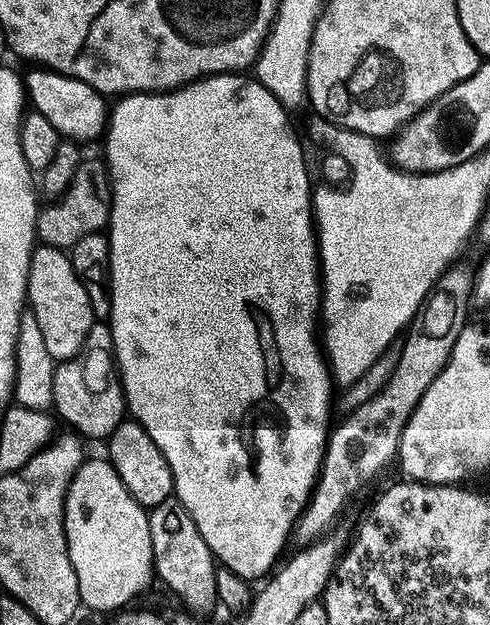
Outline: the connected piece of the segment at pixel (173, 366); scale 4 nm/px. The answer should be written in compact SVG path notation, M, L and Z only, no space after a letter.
M221 74L221 75L219 75L219 76L206 76L206 77L204 77L204 79L202 79L202 80L193 80L193 81L192 81L192 83L190 83L190 84L186 84L186 85L184 85L184 87L183 87L183 88L178 88L178 89L175 89L175 90L173 90L173 91L170 91L170 92L162 92L162 93L159 93L159 94L153 94L153 93L151 93L151 92L141 92L141 93L139 93L139 94L128 94L128 95L125 95L125 96L124 96L124 97L123 97L123 99L121 99L121 100L120 100L120 101L119 101L119 103L117 103L117 104L120 104L120 103L121 103L121 104L120 104L120 105L118 105L118 106L117 106L117 108L116 108L116 105L115 105L115 107L113 107L113 108L112 108L112 109L111 109L111 112L110 112L110 119L109 119L109 122L108 122L108 130L107 130L107 133L106 133L106 141L107 141L107 140L108 140L108 156L107 156L107 155L106 155L106 167L107 167L107 170L108 170L108 175L109 175L109 177L110 177L110 183L111 183L111 185L112 185L112 219L111 219L111 221L110 221L110 239L111 239L111 242L112 242L112 275L111 275L111 277L110 277L110 291L111 291L111 294L112 294L112 315L111 315L111 317L110 317L110 327L111 327L111 330L112 330L112 332L113 332L113 342L114 342L114 344L115 344L115 353L114 353L114 357L115 357L115 363L116 363L116 364L117 364L117 365L118 365L118 373L119 373L119 378L120 378L120 381L121 381L121 383L122 383L122 384L123 384L123 386L124 386L124 392L125 392L125 398L126 398L126 400L127 400L127 411L128 411L128 412L129 412L129 415L130 415L130 416L131 416L131 417L132 417L132 418L133 418L133 419L134 419L134 420L135 420L135 421L137 421L137 422L138 422L138 423L140 423L140 425L141 425L141 426L142 426L142 427L143 427L143 428L144 428L144 429L145 429L145 430L146 430L146 431L147 431L147 432L148 432L148 434L149 434L149 436L150 436L150 438L152 438L152 440L154 440L154 442L155 442L155 444L156 444L156 446L158 446L158 448L159 448L159 450L161 450L161 452L162 452L162 453L163 453L163 454L164 454L164 456L165 456L165 458L166 458L166 460L168 460L168 464L170 464L170 468L171 468L171 470L172 470L172 472L173 472L173 478L174 478L174 480L175 480L175 486L174 486L174 488L175 488L175 497L177 497L177 498L178 498L178 499L179 499L179 501L180 501L180 502L181 502L181 503L182 503L182 505L184 505L184 506L185 506L185 508L186 508L186 510L188 510L188 512L189 512L189 514L190 514L190 516L192 516L192 520L194 520L194 523L195 523L195 524L196 524L196 526L198 526L198 530L200 530L200 534L201 534L201 536L202 536L202 538L204 538L204 541L205 541L205 542L206 542L206 544L208 544L208 546L209 546L209 548L210 548L210 550L211 550L211 551L212 551L212 552L213 552L213 554L214 554L214 556L215 556L215 558L216 558L216 559L217 559L217 561L218 561L218 562L219 562L219 563L220 563L220 564L221 564L221 565L222 565L222 566L223 566L223 567L225 567L225 568L228 568L228 569L230 569L230 571L232 571L232 572L233 572L233 573L235 573L235 574L237 574L237 576L239 576L239 577L241 577L241 578L243 578L243 579L244 579L244 580L246 580L246 581L249 581L249 582L256 582L256 580L258 580L258 579L260 579L260 578L262 578L262 577L264 577L264 576L265 576L265 575L266 575L266 574L267 574L267 573L268 573L268 572L269 572L269 571L270 571L270 570L271 570L271 569L272 569L272 568L273 568L273 567L274 567L274 566L275 566L275 564L276 564L276 562L277 562L277 561L278 561L278 560L279 560L279 558L280 558L280 556L281 556L281 554L282 554L282 552L283 552L283 550L284 550L284 548L285 548L285 546L286 546L286 544L287 544L287 542L288 542L288 544L289 544L289 542L290 542L290 539L291 539L291 536L292 536L292 535L293 535L293 531L294 531L294 529L295 529L295 525L296 525L296 523L297 523L297 522L298 522L298 520L299 520L299 518L300 518L300 517L302 517L302 513L303 513L303 512L304 512L304 511L305 511L305 509L306 509L306 507L307 507L307 505L308 505L308 503L310 503L310 501L311 501L311 499L312 499L312 493L314 493L314 487L316 487L316 484L317 484L317 482L318 482L318 478L319 478L319 476L320 476L320 473L321 473L321 471L322 471L322 464L323 464L323 462L324 462L324 458L325 458L325 456L326 456L326 449L327 449L327 445L328 445L328 443L329 443L329 437L330 437L330 429L331 429L331 426L330 426L330 420L331 420L331 418L332 418L332 414L333 414L333 415L334 415L334 394L333 394L333 396L332 396L332 388L333 388L333 389L334 389L334 373L333 373L333 371L332 371L332 369L331 369L331 367L330 367L330 364L329 364L329 361L328 361L328 360L327 360L327 359L326 359L326 352L325 352L325 349L324 349L324 348L323 348L323 347L322 347L322 344L321 344L321 341L320 341L320 340L319 340L319 339L318 339L318 321L319 321L319 320L320 320L320 319L321 319L321 316L322 316L322 269L321 269L321 266L320 266L320 246L319 246L319 243L318 243L318 237L317 237L317 234L316 234L316 222L315 222L315 219L314 219L314 209L313 209L313 207L312 207L312 197L313 197L313 195L314 195L314 183L313 183L313 184L312 184L312 180L311 180L311 178L310 178L310 177L308 177L308 164L307 164L307 162L306 162L306 161L304 161L304 148L303 148L303 146L302 146L302 145L300 145L300 140L299 140L299 138L298 138L298 137L296 137L296 128L295 128L295 126L294 126L294 125L292 125L292 120L291 120L291 118L290 118L290 117L288 117L288 116L291 116L291 115L290 115L290 112L289 112L289 109L287 109L287 108L285 108L285 107L284 107L284 104L283 104L283 103L282 103L282 102L278 102L278 98L274 98L274 94L270 94L270 90L266 90L266 86L262 86L262 85L261 85L261 84L260 84L260 81L259 81L259 80L257 80L257 79L255 79L255 78L249 78L249 80L247 80L247 78L246 78L246 77L247 77L247 75L244 75L244 74Z

